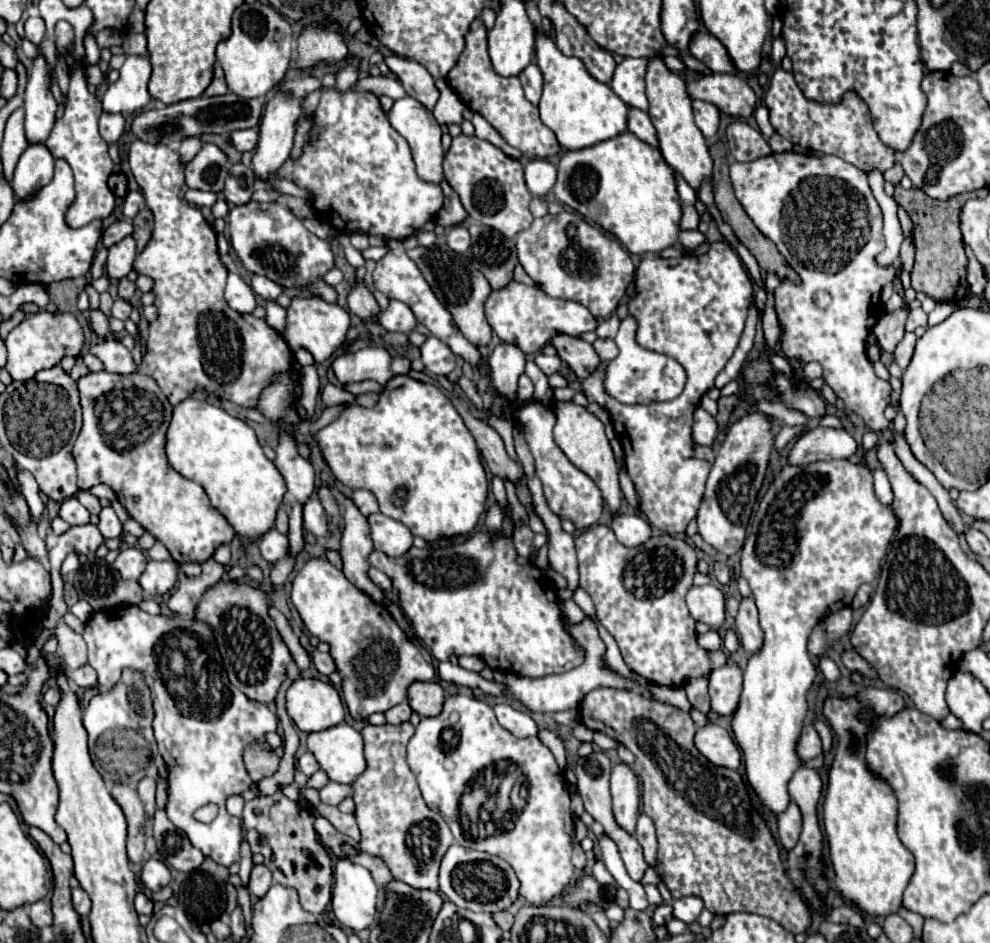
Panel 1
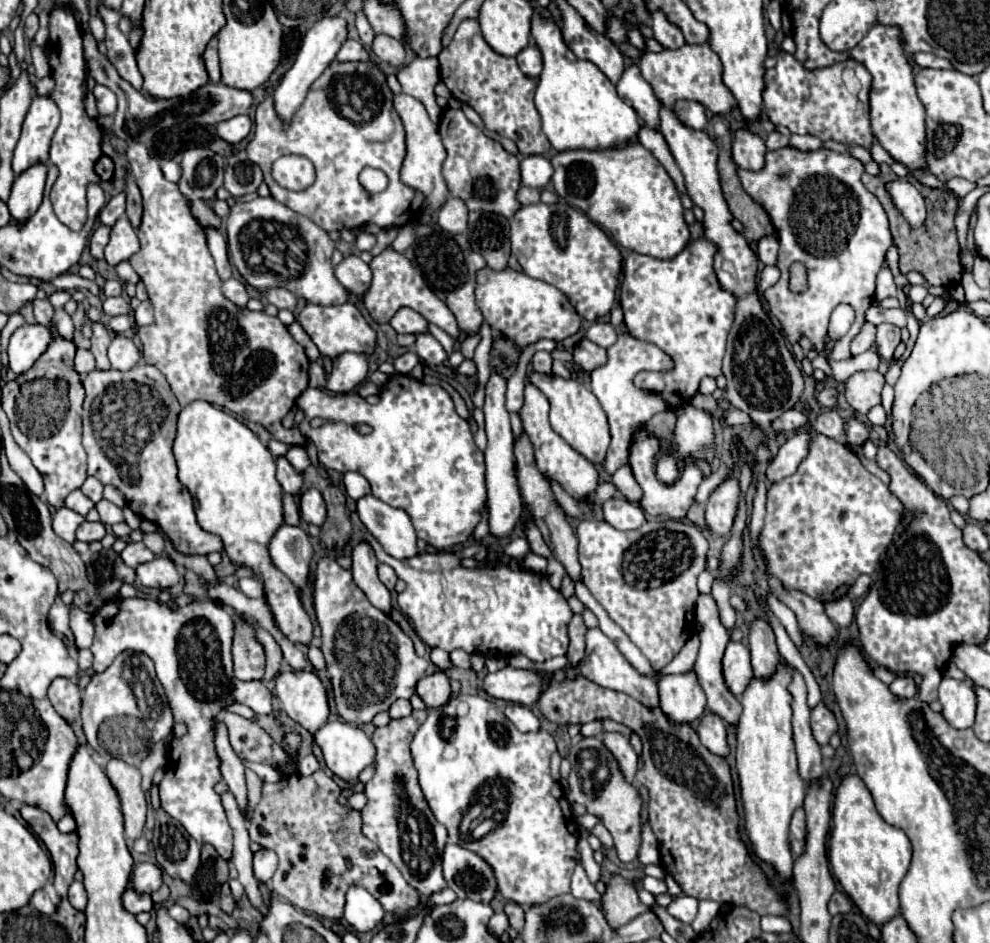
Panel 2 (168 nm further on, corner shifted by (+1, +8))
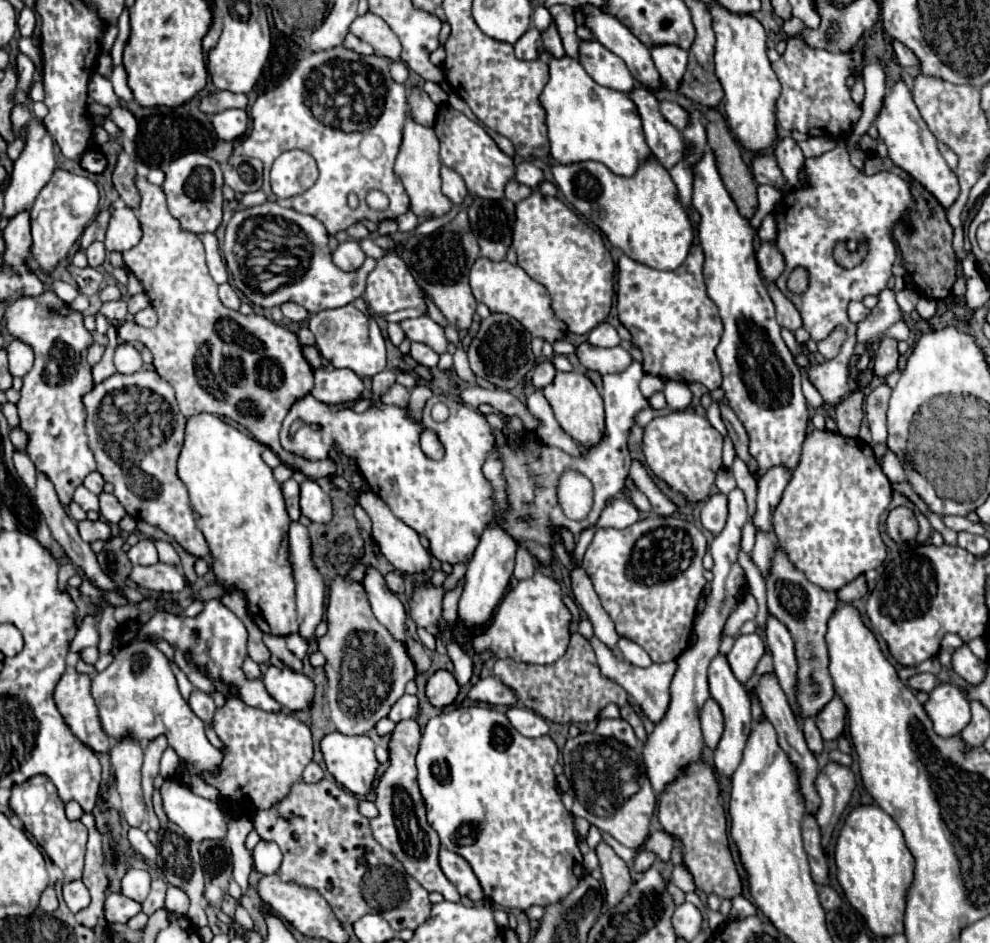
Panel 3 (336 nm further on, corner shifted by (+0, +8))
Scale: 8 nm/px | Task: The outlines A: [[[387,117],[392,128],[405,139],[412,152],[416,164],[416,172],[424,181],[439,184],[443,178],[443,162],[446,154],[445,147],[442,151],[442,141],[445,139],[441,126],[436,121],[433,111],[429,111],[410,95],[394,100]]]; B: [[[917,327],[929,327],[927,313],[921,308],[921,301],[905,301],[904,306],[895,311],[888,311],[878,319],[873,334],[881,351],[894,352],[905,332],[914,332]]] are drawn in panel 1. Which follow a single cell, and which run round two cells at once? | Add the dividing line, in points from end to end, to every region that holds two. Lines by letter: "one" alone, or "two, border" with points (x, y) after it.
A: one
B: two, border (920, 308), (914, 308), (908, 314), (904, 325), (905, 331)

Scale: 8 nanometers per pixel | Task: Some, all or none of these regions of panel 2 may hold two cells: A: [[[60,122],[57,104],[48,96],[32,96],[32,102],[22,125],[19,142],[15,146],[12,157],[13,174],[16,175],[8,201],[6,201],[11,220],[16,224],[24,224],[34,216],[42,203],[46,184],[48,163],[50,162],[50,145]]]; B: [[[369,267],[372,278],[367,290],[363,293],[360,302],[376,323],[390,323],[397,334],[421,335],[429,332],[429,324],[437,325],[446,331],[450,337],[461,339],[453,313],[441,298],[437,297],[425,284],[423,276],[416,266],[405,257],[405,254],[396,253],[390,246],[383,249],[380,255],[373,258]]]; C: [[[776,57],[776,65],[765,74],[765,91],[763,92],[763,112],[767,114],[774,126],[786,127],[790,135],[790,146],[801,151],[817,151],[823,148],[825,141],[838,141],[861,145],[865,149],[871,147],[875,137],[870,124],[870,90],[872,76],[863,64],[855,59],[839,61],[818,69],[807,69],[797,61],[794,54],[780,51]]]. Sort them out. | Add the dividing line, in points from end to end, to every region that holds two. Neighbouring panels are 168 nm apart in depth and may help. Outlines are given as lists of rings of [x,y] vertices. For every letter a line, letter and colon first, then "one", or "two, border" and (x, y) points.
A: two, border (47, 164), (34, 164), (16, 176)
B: two, border (390, 322), (390, 319), (403, 306), (406, 306), (416, 310), (429, 323)
C: two, border (792, 134), (814, 134), (824, 141)

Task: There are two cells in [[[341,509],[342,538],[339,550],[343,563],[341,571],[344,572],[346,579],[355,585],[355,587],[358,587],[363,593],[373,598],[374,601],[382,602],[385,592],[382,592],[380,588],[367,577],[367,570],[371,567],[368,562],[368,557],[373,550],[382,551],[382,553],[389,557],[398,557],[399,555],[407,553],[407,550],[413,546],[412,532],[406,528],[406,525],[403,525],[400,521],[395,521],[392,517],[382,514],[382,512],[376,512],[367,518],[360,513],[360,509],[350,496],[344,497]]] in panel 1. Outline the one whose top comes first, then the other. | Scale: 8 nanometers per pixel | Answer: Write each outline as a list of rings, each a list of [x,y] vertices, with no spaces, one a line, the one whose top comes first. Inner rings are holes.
[[[344,497],[342,501],[342,538],[339,550],[342,557],[346,579],[355,587],[362,590],[374,601],[382,602],[385,592],[382,592],[370,578],[367,577],[369,565],[368,557],[373,551],[371,531],[366,516],[360,513],[351,497]]]
[[[382,512],[371,514],[367,519],[373,550],[382,551],[389,557],[398,557],[413,546],[412,532],[400,521],[395,521]]]

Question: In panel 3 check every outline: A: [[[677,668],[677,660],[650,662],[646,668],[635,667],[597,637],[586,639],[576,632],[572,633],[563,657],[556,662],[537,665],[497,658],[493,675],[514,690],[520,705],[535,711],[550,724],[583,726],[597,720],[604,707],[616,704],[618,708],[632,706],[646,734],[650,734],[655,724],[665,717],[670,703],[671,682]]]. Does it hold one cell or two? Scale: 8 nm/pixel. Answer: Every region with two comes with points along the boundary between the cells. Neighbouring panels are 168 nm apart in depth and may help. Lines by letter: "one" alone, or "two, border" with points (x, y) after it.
A: two, border (589, 639), (596, 659), (594, 662), (600, 673), (613, 680), (655, 723)

